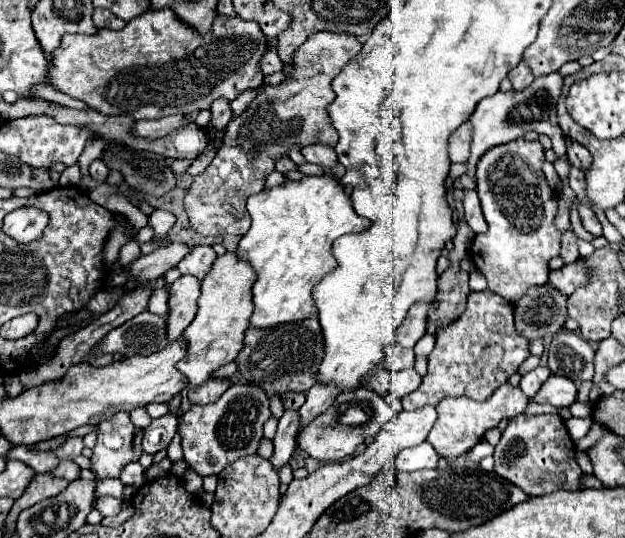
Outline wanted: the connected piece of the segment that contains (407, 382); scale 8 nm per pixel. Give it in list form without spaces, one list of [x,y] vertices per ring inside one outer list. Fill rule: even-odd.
[[[408,368],[408,370],[402,370],[402,372],[394,374],[390,390],[394,390],[400,398],[404,398],[406,394],[418,390],[420,384],[422,384],[422,376],[414,368]]]

